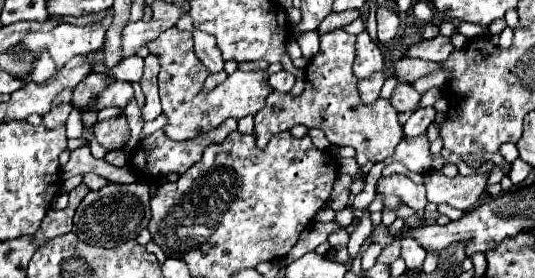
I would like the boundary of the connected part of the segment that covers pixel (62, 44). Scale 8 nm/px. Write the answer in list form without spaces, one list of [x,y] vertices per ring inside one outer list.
[[[110,17],[78,27],[72,23],[62,23],[48,33],[30,33],[24,37],[24,47],[38,59],[42,51],[50,51],[50,57],[58,67],[64,67],[74,55],[86,55],[90,51],[102,49],[106,41],[106,29],[110,27]]]

